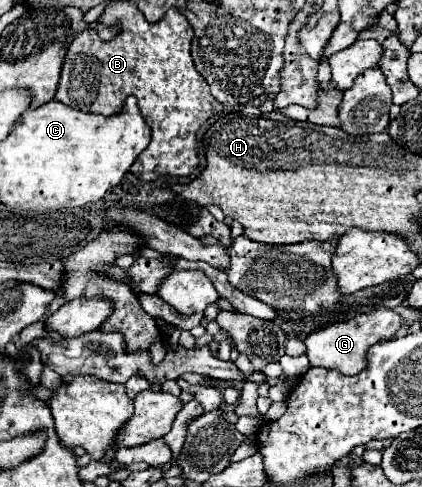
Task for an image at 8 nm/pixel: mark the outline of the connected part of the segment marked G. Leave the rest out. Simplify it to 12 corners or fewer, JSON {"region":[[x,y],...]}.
{"region":[[390,308],[328,324],[304,340],[312,366],[358,374],[366,350],[400,328]]}

